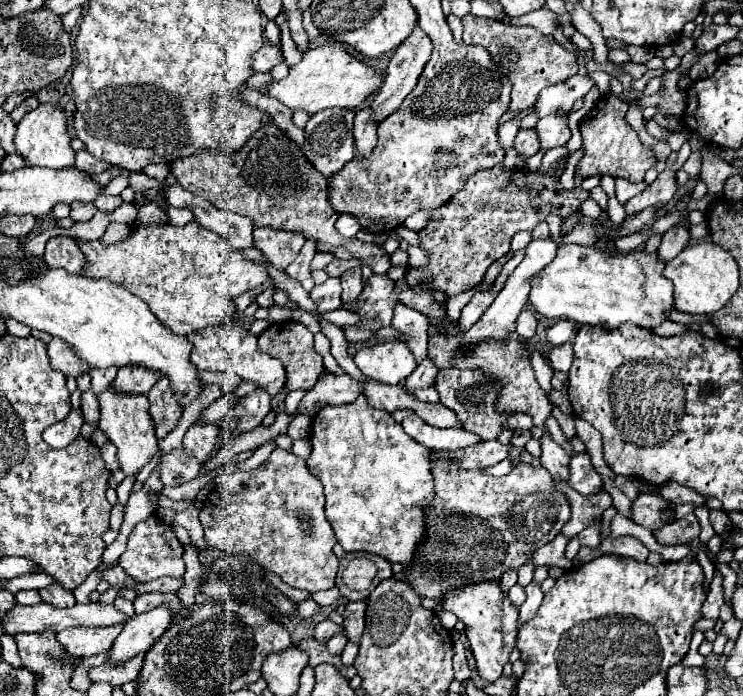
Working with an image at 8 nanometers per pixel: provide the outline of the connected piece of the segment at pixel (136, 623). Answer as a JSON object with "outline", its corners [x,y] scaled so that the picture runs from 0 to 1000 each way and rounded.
{"outline":[[[225,866],[182,884],[179,889],[174,889],[166,901],[166,907],[160,909],[160,915],[155,918],[152,930],[149,930],[149,953],[166,953],[176,944],[182,944],[184,938],[195,938],[203,932],[203,927],[209,924],[209,918],[217,915],[217,909],[225,904],[230,892],[230,875]]]}

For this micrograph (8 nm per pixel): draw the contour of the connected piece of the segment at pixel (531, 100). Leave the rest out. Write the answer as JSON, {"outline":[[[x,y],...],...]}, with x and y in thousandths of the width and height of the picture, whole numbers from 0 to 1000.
{"outline":[[[634,19],[623,24],[623,39],[626,39],[623,62],[653,68],[661,76],[664,91],[674,96],[677,105],[690,119],[685,159],[715,157],[723,148],[723,139],[734,125],[760,116],[763,111],[777,105],[777,79],[760,70],[758,65],[752,65],[747,56],[725,47],[717,39],[690,39],[690,36],[680,36],[672,30],[639,24]]]}

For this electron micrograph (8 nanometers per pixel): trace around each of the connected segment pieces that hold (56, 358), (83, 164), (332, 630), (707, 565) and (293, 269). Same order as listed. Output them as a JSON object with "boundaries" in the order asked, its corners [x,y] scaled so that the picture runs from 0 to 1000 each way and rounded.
{"boundaries":[[[[69,487],[63,493],[63,507],[69,516],[71,530],[82,533],[85,539],[98,539],[104,542],[106,536],[120,533],[120,524],[114,524],[114,519],[109,519],[101,507],[96,496],[87,496],[87,490],[82,487]]],[[[104,217],[101,240],[114,249],[139,249],[139,246],[147,246],[152,237],[147,237],[141,231],[131,231],[120,217]]],[[[432,892],[427,901],[424,901],[424,918],[427,921],[443,921],[451,909],[456,909],[456,907],[462,907],[462,901],[459,898],[451,898],[448,892]]],[[[945,790],[938,792],[937,805],[948,820],[949,826],[948,846],[953,848],[961,828],[961,812],[952,799],[950,793]]],[[[410,346],[405,364],[402,364],[400,372],[394,375],[394,381],[389,381],[389,384],[384,386],[384,392],[386,392],[389,398],[400,401],[400,404],[413,401],[413,398],[419,395],[419,389],[416,389],[416,378],[419,378],[419,372],[421,372],[424,364],[427,364],[427,352],[421,352],[421,346]]]]}

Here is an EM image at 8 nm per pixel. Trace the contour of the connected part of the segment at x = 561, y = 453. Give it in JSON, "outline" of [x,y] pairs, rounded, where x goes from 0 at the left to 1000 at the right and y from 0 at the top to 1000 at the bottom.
{"outline":[[[734,622],[728,628],[728,668],[742,680],[742,685],[747,691],[758,691],[763,694],[766,691],[766,659],[769,654],[755,642],[750,639],[739,622]]]}

